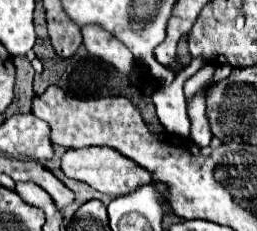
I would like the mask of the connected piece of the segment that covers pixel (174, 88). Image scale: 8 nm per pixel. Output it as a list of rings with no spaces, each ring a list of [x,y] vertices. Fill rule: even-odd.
[[[193,59],[181,73],[177,74],[171,87],[158,89],[152,96],[156,113],[164,128],[171,135],[187,137],[189,133],[189,117],[187,117],[187,101],[183,95],[183,83],[191,77],[199,67],[203,67],[203,59]]]

